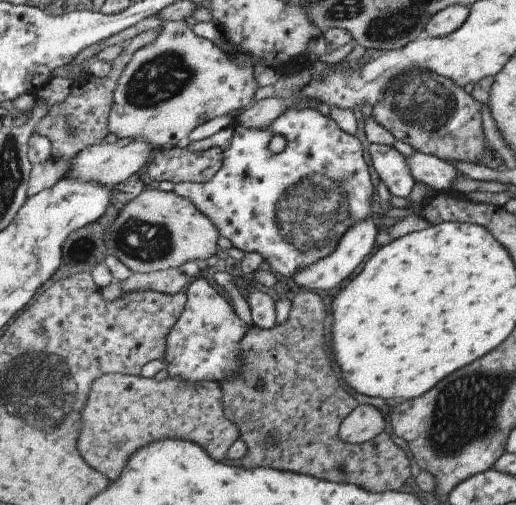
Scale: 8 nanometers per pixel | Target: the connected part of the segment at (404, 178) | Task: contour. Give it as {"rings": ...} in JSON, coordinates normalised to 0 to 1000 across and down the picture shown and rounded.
{"rings":[[[715,283],[719,329],[762,388],[789,390],[804,362],[781,309],[758,287]]]}

